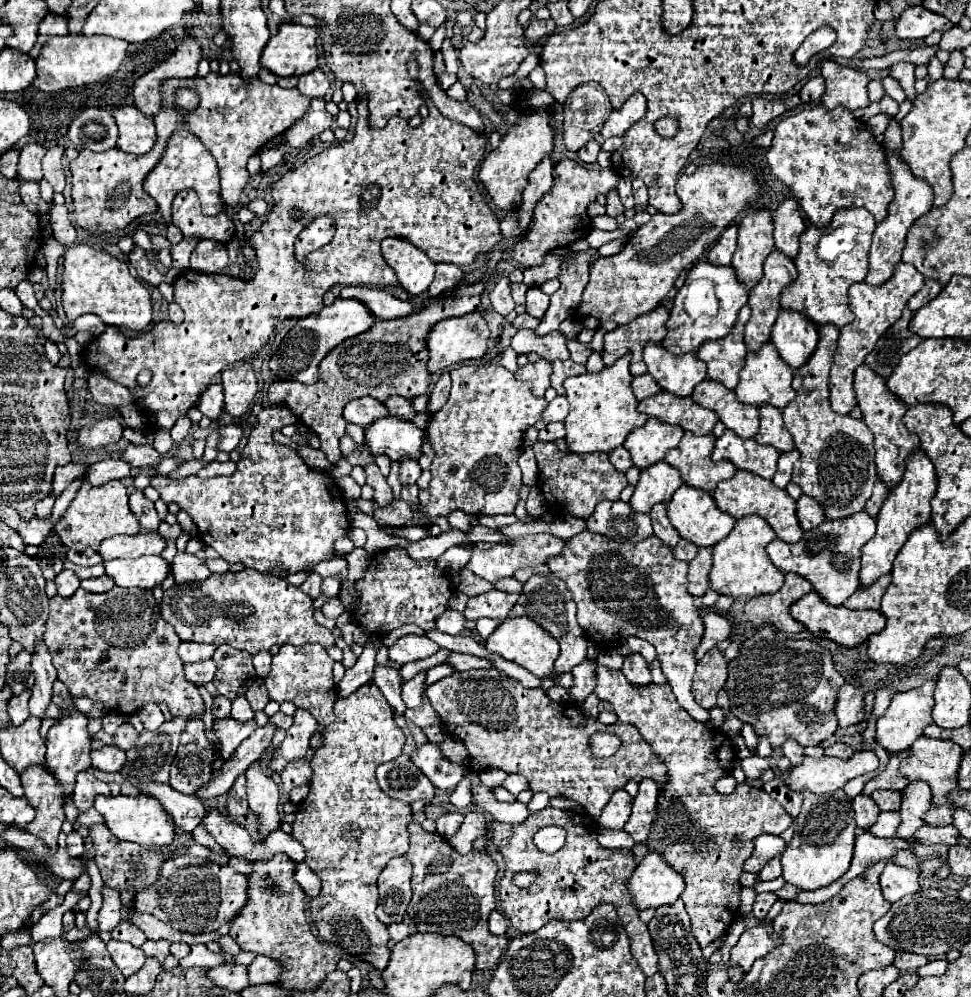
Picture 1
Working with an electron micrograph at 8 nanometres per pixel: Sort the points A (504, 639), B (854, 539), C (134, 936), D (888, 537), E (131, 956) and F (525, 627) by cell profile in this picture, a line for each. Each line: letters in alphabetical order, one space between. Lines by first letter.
A F
B
C
D
E

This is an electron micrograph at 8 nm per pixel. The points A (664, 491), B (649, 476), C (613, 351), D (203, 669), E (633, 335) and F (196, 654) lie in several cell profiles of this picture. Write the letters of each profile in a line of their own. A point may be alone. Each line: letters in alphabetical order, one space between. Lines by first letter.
A B
C E
D
F

